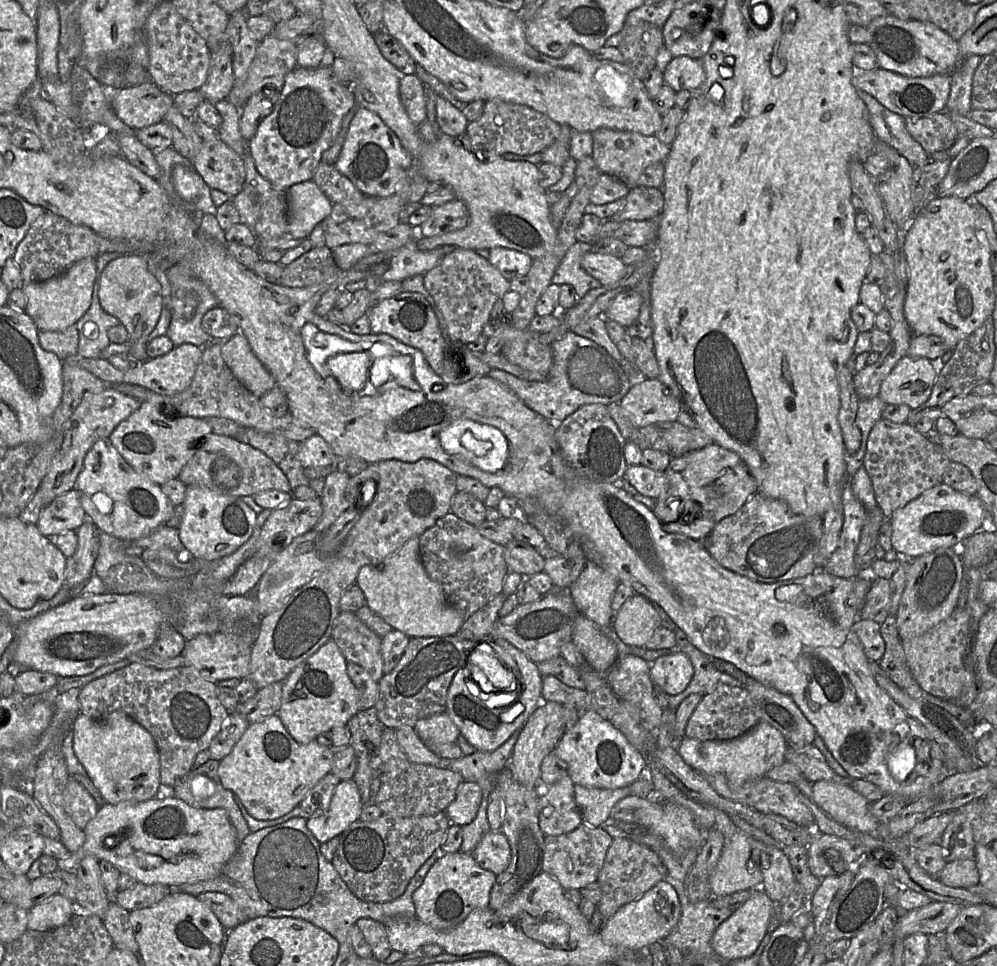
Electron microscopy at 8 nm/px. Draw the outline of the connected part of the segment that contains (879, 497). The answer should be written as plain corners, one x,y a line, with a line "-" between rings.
886,419
878,420
872,427
863,459
877,504
888,519
896,509
942,483
950,462
941,444
929,441
928,437
918,432
915,426

